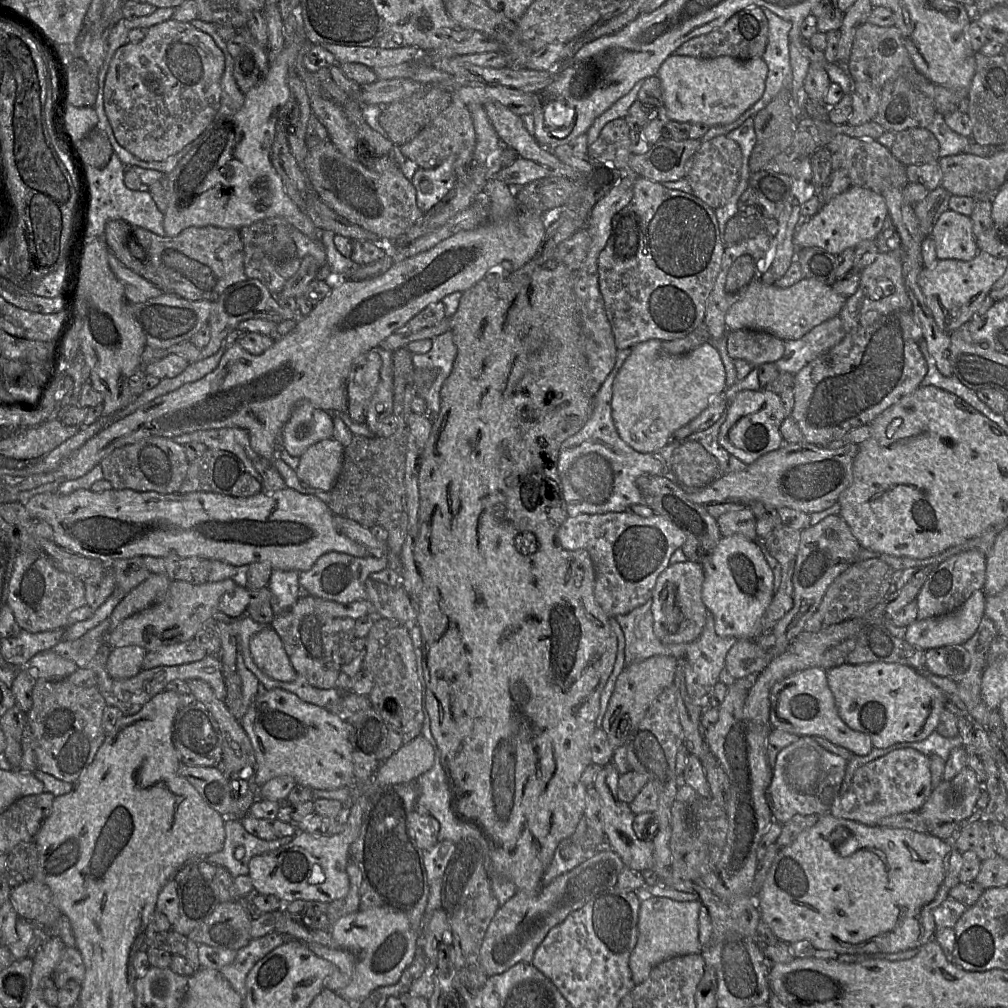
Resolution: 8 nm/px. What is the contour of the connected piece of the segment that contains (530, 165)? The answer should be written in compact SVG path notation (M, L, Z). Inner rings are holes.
M519 157L513 164L502 168L496 178L511 188L520 188L535 180L552 176L552 170L533 160Z

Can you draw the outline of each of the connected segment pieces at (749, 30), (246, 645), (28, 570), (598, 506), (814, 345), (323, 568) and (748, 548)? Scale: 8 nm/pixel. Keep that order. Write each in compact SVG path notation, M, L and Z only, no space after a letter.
M748 7L730 17L722 26L692 38L675 50L676 55L698 58L729 56L738 60L763 57L769 39L769 22L760 7Z
M250 616L230 624L232 632L236 638L237 651L242 653L245 666L257 677L259 682L263 684L266 690L282 689L280 686L275 686L274 682L271 682L263 676L263 672L255 664L251 652L250 652L250 640L251 638L261 631L266 625L260 624L253 620Z
M20 549L9 584L7 604L20 628L30 633L67 627L69 614L85 603L85 584L59 571L41 549Z
M631 349L618 350L612 371L593 398L591 416L577 433L567 438L561 445L558 473L569 517L584 513L626 512L631 505L643 503L641 491L636 485L637 477L643 474L664 477L687 494L699 492L726 473L729 454L718 443L718 434L736 394L742 390L761 389L758 372L753 368L743 380L725 389L727 408L713 425L706 430L691 433L682 440L670 440L664 447L654 452L640 453L619 436L611 408L615 377L630 352Z
M901 248L890 253L878 253L876 259L860 273L857 291L847 298L841 311L833 318L815 326L797 340L784 341L784 355L774 364L779 372L795 375L809 362L837 345L852 329L859 325L860 317L868 311L885 315L894 311L911 311L902 275Z
M328 552L318 558L310 570L299 573L299 584L304 593L313 597L331 600L339 603L367 600L368 594L365 581L371 573L388 568L386 558L374 556L355 557L341 552Z
M741 534L721 537L714 550L701 561L704 572L702 600L715 620L721 637L753 640L760 634L760 619L772 602L773 572L756 542Z

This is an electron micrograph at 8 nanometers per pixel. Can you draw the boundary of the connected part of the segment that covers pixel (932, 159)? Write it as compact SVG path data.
M908 128L895 133L892 155L903 165L936 163L939 157L939 142L925 128Z

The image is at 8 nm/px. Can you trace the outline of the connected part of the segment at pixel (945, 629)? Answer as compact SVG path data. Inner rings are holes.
M978 589L956 610L912 622L904 639L923 650L964 644L975 634L984 616L985 601L986 595Z

